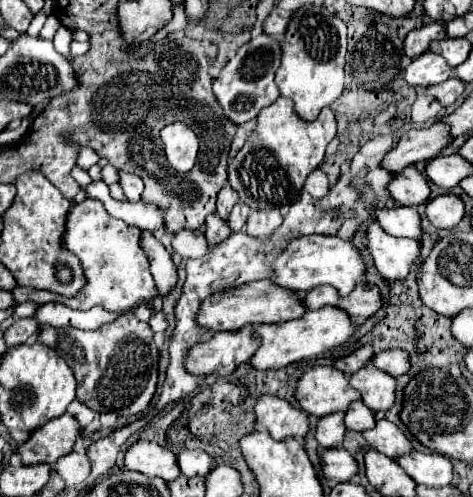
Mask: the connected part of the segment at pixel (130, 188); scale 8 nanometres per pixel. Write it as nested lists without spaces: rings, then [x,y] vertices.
[[[120,171],[118,175],[120,175],[118,183],[120,183],[120,187],[124,189],[128,201],[140,201],[140,197],[142,197],[142,189],[144,189],[142,179],[136,177],[136,175],[132,175],[132,173],[124,173],[124,171]]]

